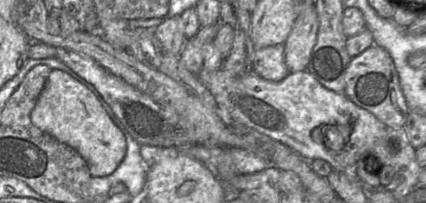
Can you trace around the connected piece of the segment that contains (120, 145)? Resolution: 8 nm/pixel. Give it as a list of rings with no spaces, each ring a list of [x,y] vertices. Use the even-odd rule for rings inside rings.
[[[51,69],[31,112],[31,121],[42,131],[75,149],[87,162],[91,176],[110,175],[125,156],[126,139],[112,122],[96,95],[63,70]]]

